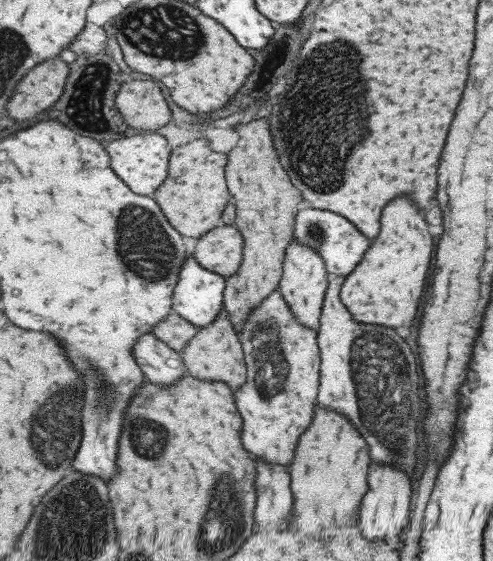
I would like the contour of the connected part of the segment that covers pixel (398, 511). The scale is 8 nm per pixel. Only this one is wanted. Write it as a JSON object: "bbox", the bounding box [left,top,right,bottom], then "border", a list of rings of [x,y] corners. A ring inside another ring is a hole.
{"bbox":[358,465,412,540],"border":[[[394,465],[370,466],[366,484],[368,484],[368,490],[360,500],[360,512],[358,512],[360,532],[372,540],[380,538],[382,534],[388,534],[388,536],[394,536],[394,534],[398,536],[398,532],[403,534],[409,522],[408,508],[410,508],[410,494],[412,494],[410,481],[405,472]]]}

